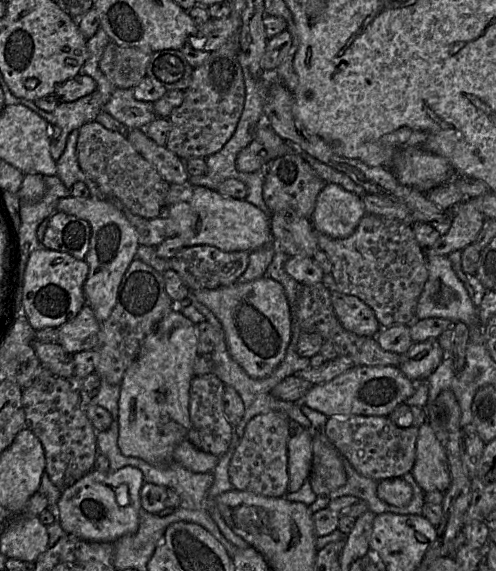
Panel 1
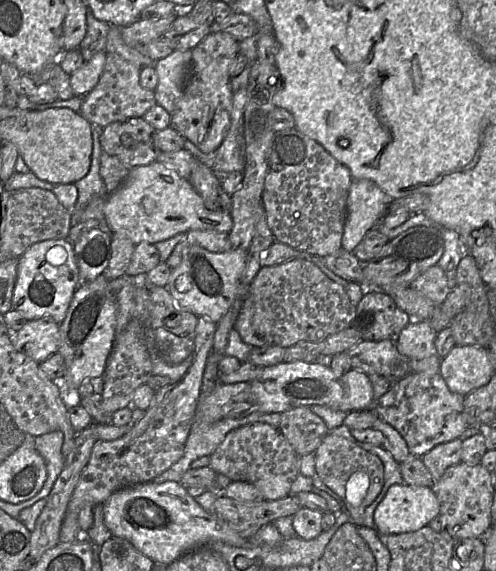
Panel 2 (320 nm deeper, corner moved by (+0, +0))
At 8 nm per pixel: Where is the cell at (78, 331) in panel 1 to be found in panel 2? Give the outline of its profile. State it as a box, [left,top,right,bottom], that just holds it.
[11,316,60,363]

